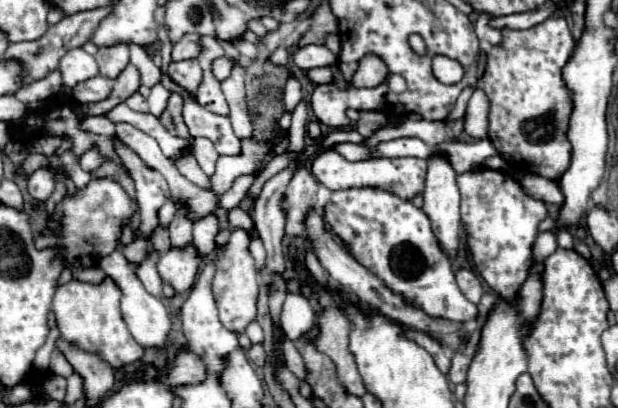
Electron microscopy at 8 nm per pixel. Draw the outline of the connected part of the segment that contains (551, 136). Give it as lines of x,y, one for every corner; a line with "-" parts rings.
551,16
529,30
503,30
503,44
493,46
485,68
485,94
491,102
489,140
513,168
547,180
559,180
571,162
567,140
571,96
561,70
575,48
563,16

